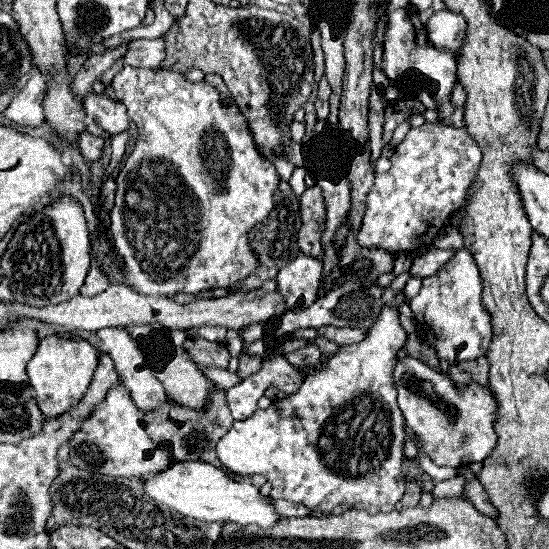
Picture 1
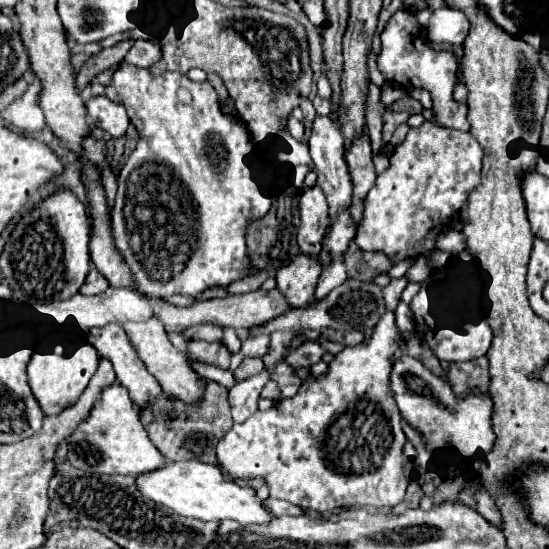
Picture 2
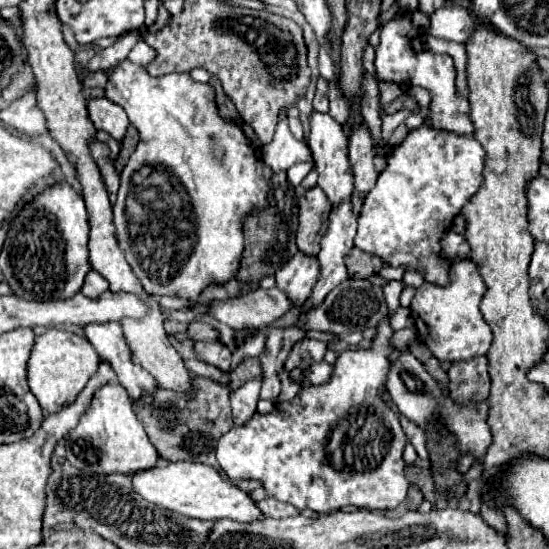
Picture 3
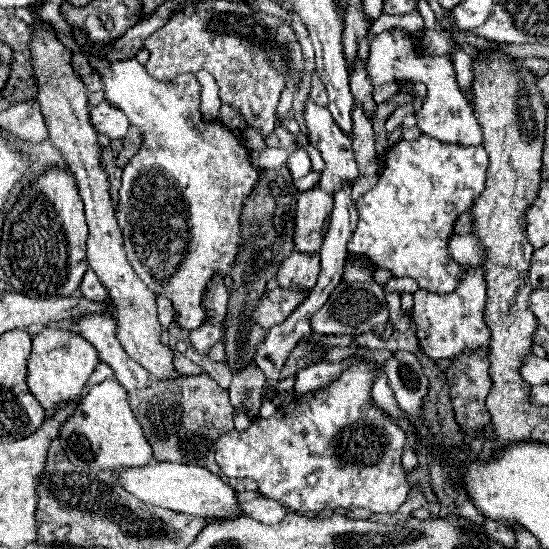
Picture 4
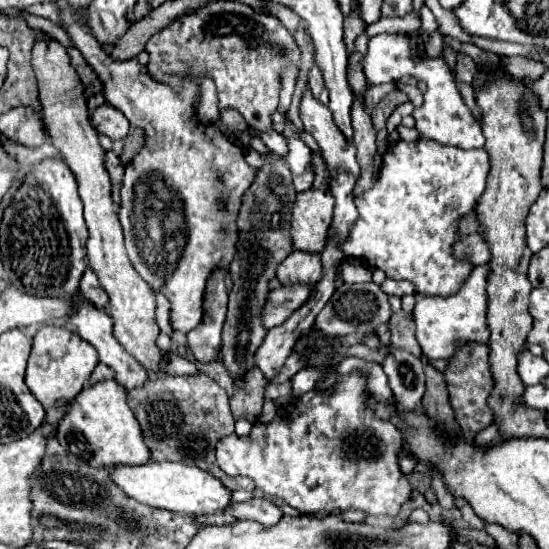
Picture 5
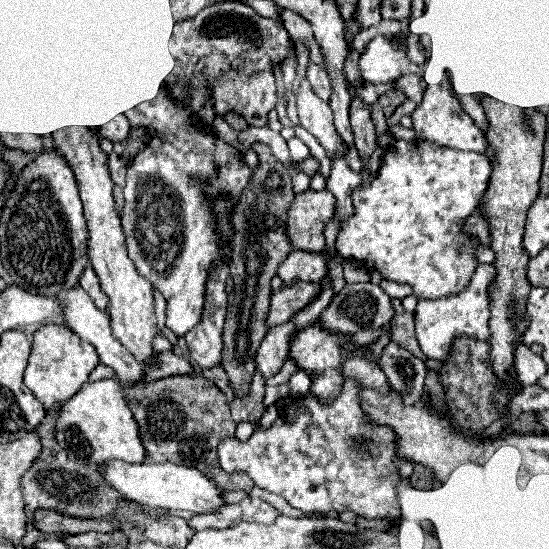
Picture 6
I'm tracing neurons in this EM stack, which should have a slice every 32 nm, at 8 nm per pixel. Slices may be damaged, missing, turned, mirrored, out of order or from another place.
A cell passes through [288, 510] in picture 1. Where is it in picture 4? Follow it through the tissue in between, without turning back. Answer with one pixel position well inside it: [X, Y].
[267, 511]

